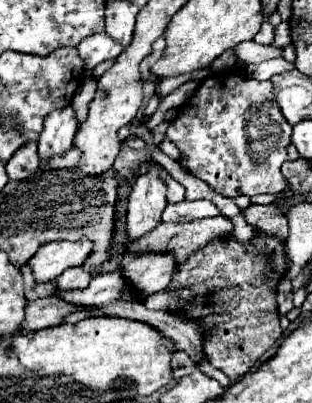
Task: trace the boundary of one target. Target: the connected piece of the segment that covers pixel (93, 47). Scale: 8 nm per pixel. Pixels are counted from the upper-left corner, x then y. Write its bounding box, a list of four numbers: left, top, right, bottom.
[78,33,124,73]

